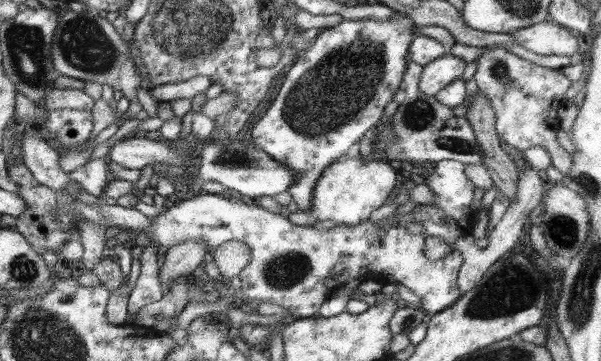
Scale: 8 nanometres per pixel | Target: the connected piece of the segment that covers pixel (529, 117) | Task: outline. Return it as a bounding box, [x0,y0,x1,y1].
[475,47,574,175]

